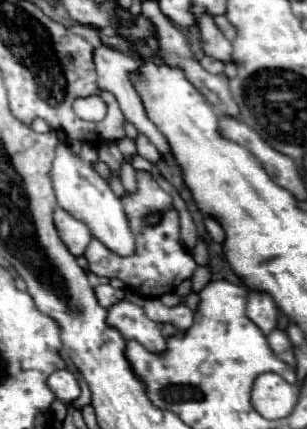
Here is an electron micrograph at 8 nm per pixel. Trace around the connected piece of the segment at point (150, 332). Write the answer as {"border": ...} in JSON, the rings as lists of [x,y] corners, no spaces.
{"border":[[[131,301],[115,303],[109,309],[107,323],[121,331],[121,335],[129,341],[139,341],[145,349],[153,353],[161,353],[165,349],[165,337],[161,335],[161,329],[155,321],[151,321],[145,311]]]}

